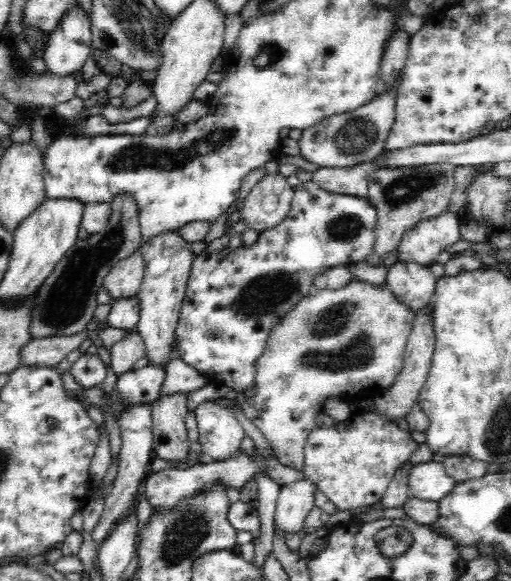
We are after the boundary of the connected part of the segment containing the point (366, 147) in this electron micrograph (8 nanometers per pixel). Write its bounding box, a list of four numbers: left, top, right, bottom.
[297,92,396,168]

